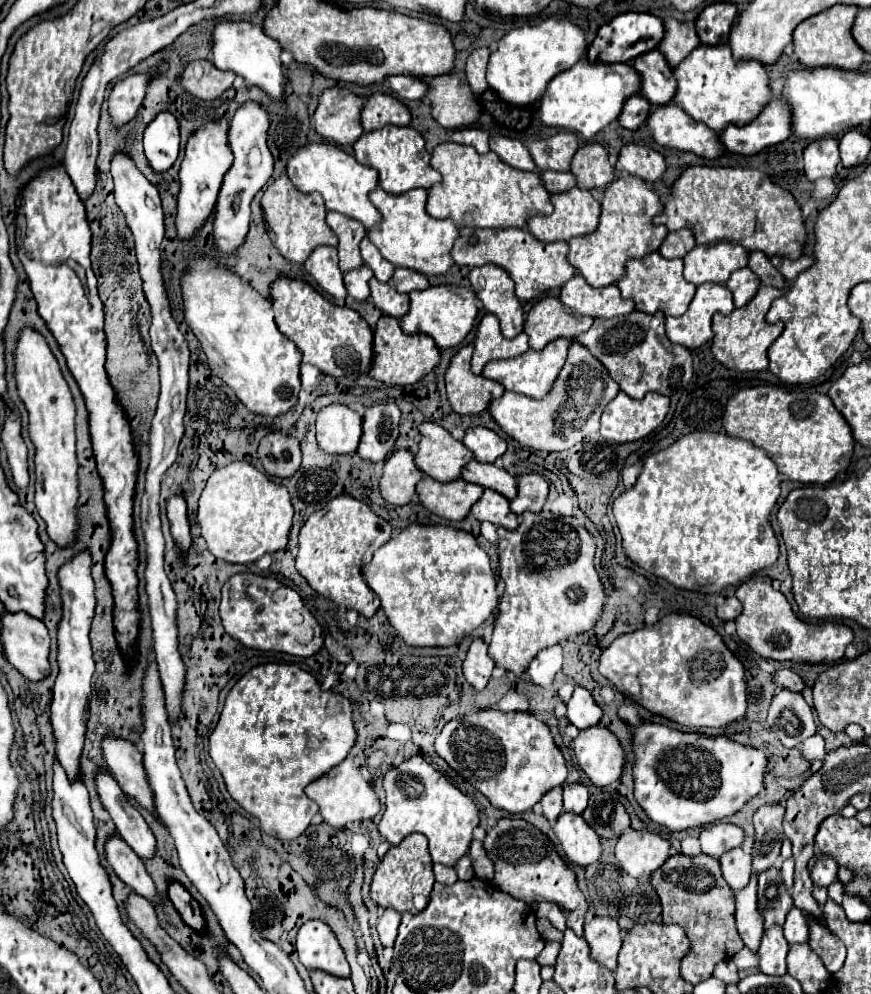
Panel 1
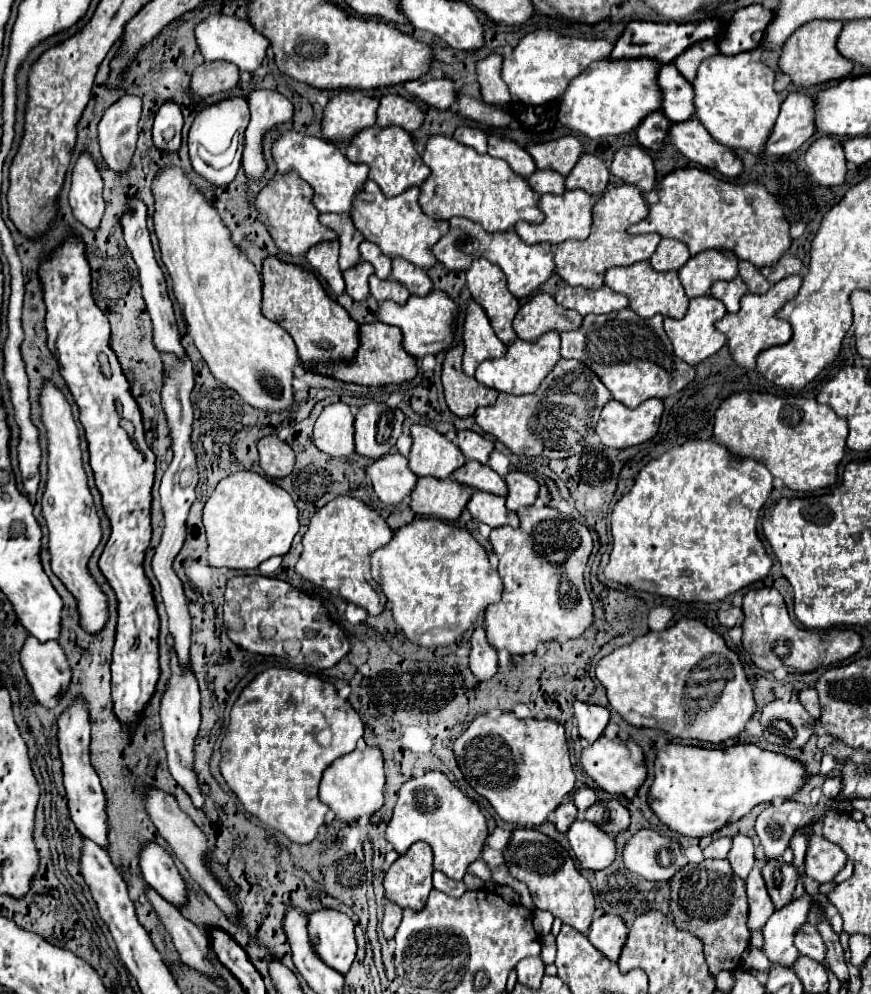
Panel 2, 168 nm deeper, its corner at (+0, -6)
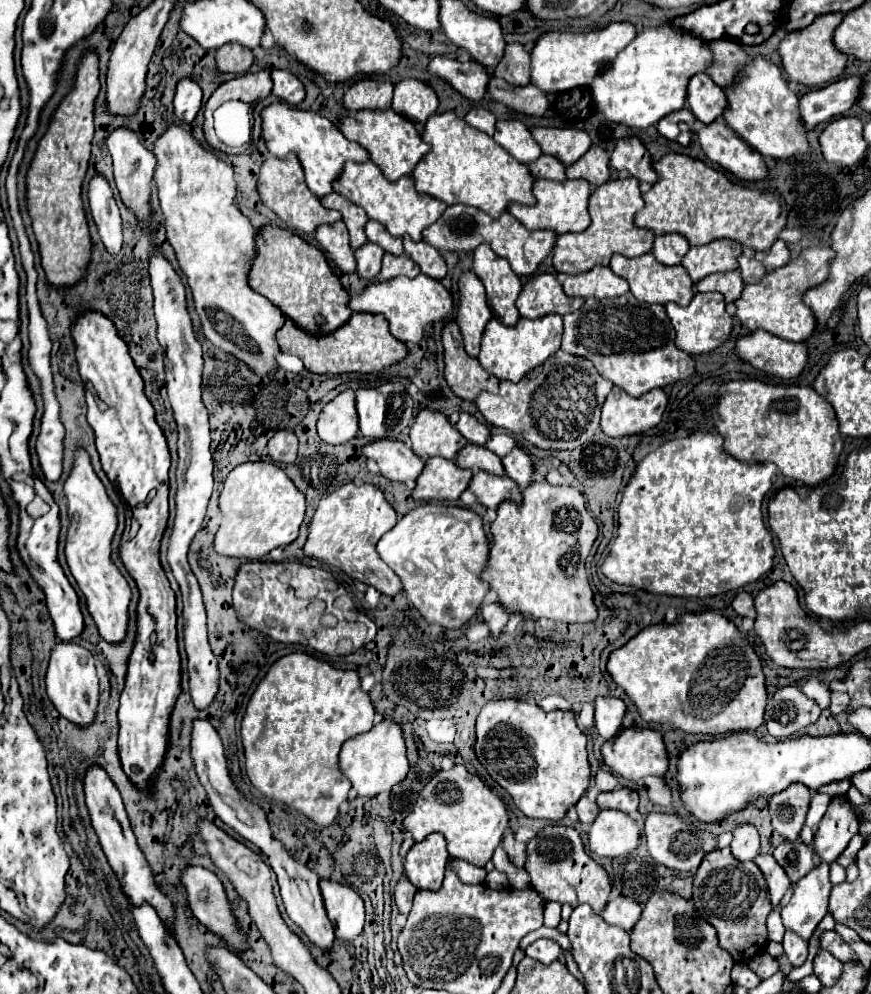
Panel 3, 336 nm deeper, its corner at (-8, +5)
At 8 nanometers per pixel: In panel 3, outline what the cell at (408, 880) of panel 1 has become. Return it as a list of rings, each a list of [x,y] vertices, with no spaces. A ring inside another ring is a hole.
[[[431,833],[409,849],[403,873],[417,889],[437,891],[445,875],[447,859],[449,853],[445,849],[445,837],[441,833]]]

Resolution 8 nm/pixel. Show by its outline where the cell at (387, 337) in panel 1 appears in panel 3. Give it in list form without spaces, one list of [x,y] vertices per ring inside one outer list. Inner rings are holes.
[[[353,313],[353,317],[341,329],[337,329],[337,333],[331,333],[329,337],[313,337],[303,329],[297,329],[287,319],[287,323],[281,327],[281,333],[277,333],[277,343],[283,353],[297,355],[305,363],[305,369],[309,369],[311,373],[327,373],[327,375],[353,371],[377,373],[405,359],[405,355],[409,353],[407,345],[389,333],[385,317],[371,313]]]

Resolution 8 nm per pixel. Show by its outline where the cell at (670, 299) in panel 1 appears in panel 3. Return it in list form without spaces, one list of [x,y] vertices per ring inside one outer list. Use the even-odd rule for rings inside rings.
[[[645,253],[641,257],[635,257],[635,259],[629,259],[629,257],[623,257],[623,255],[613,255],[611,257],[611,265],[615,275],[627,279],[629,287],[631,287],[631,293],[639,299],[639,301],[647,301],[647,303],[661,303],[661,305],[667,305],[669,301],[677,303],[677,305],[689,305],[689,301],[693,299],[693,281],[687,273],[687,269],[683,265],[663,265],[659,263],[653,253]]]

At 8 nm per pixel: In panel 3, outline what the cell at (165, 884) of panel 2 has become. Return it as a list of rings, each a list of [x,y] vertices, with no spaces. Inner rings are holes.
[[[185,865],[181,869],[181,885],[185,887],[185,893],[187,893],[187,901],[189,901],[189,907],[193,911],[193,915],[203,923],[207,925],[211,931],[215,931],[217,935],[221,935],[229,947],[233,949],[245,949],[247,947],[247,941],[243,937],[243,933],[237,929],[235,925],[235,919],[233,919],[233,913],[231,913],[231,907],[227,903],[227,897],[225,897],[225,889],[221,885],[221,881],[217,879],[217,875],[209,869],[203,869],[203,867],[197,867],[197,865]]]

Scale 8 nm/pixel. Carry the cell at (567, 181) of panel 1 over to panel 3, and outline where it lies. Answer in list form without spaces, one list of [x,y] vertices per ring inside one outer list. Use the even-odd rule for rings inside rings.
[[[543,155],[537,161],[529,163],[529,171],[535,179],[551,179],[551,181],[565,181],[565,165],[557,161],[557,157]]]

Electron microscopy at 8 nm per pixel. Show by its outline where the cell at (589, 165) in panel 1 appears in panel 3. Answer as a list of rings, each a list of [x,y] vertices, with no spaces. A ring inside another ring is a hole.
[[[591,145],[589,153],[581,157],[581,161],[567,167],[567,179],[585,179],[591,181],[591,185],[603,185],[611,177],[609,167],[609,155],[599,145]]]

